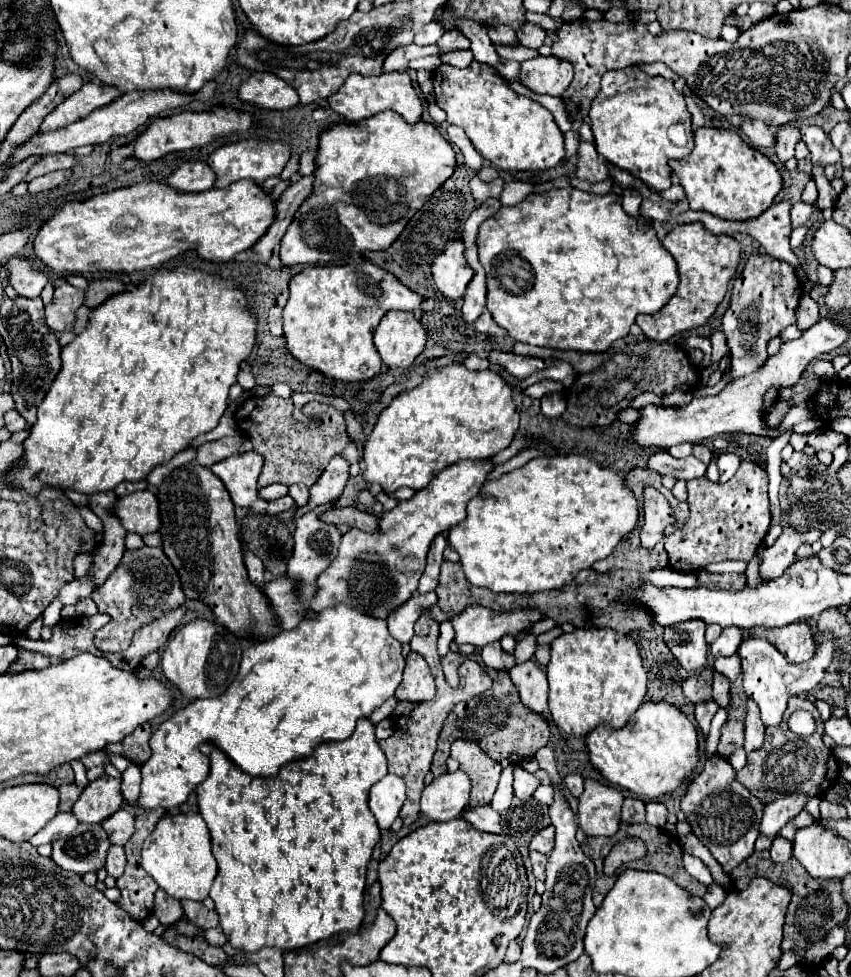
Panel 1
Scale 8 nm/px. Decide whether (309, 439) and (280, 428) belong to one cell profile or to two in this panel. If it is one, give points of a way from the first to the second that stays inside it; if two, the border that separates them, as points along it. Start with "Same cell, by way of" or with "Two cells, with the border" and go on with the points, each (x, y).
Same cell, by way of (294, 436)

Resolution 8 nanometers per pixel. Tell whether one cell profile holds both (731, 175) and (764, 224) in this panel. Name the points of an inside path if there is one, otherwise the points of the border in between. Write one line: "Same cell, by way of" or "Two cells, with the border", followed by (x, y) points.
Two cells, with the border (689, 209), (709, 212), (725, 221), (748, 221), (752, 220), (752, 218), (758, 218), (760, 214), (771, 208), (772, 204), (778, 199)

